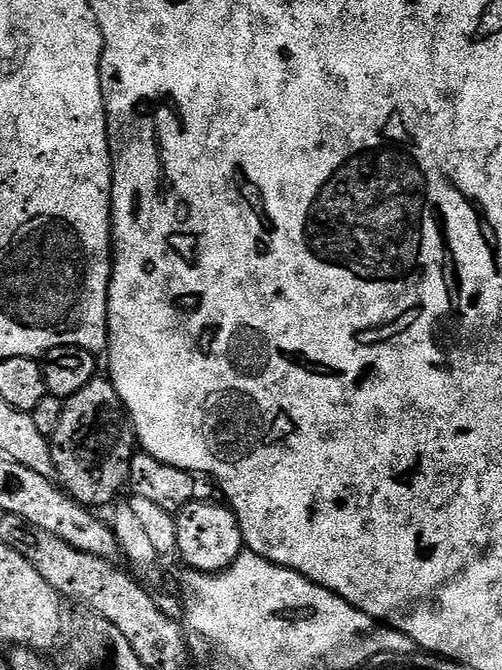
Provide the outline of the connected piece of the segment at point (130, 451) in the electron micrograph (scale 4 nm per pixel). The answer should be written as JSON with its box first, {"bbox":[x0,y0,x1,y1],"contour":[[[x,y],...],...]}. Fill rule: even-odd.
{"bbox":[50,374,138,510],"contour":[[[97,374],[78,394],[74,394],[69,400],[64,401],[62,419],[58,422],[58,430],[50,437],[52,446],[52,461],[56,467],[54,476],[62,485],[68,495],[85,508],[100,510],[103,504],[108,504],[128,484],[130,474],[130,462],[138,448],[136,431],[132,428],[132,420],[124,408],[122,398],[118,390],[112,385],[111,379]]]}

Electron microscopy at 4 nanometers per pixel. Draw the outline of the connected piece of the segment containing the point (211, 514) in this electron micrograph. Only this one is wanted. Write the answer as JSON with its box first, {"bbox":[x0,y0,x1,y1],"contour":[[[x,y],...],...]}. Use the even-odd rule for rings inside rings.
{"bbox":[175,498,245,572],"contour":[[[197,498],[175,513],[178,526],[176,552],[193,572],[224,572],[245,551],[242,530],[235,512],[227,503],[219,503],[211,504],[208,500]]]}

